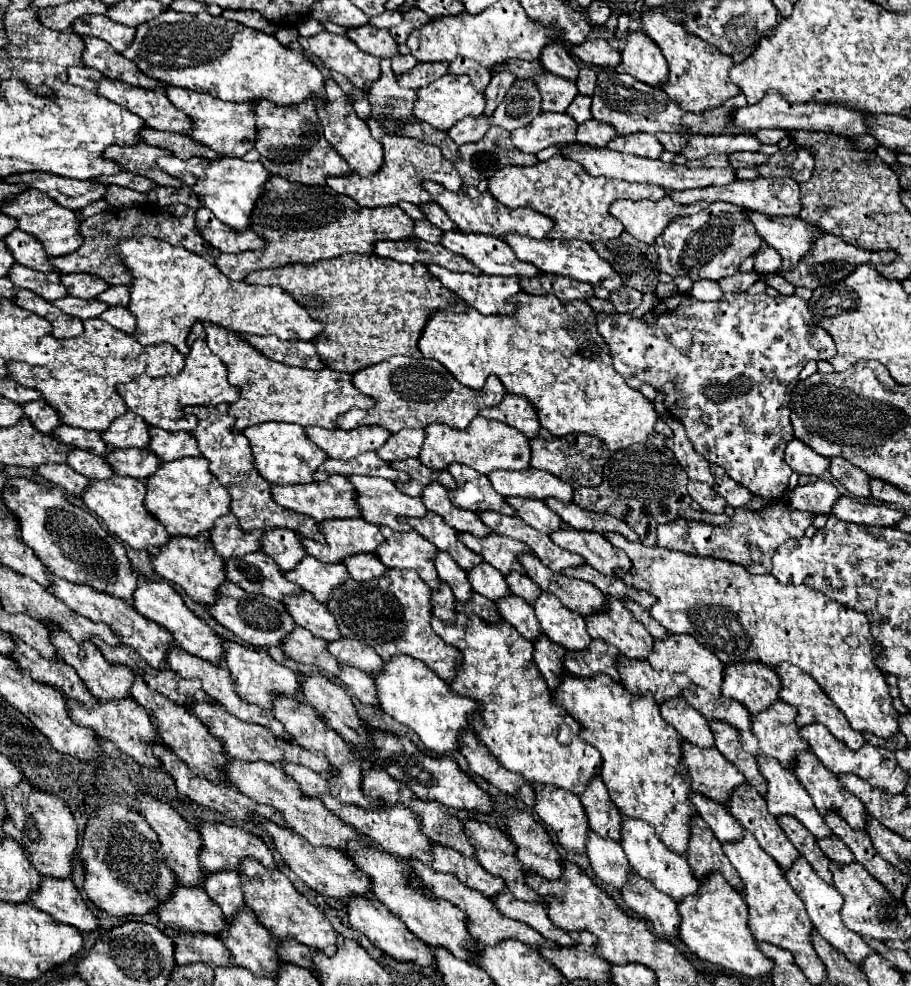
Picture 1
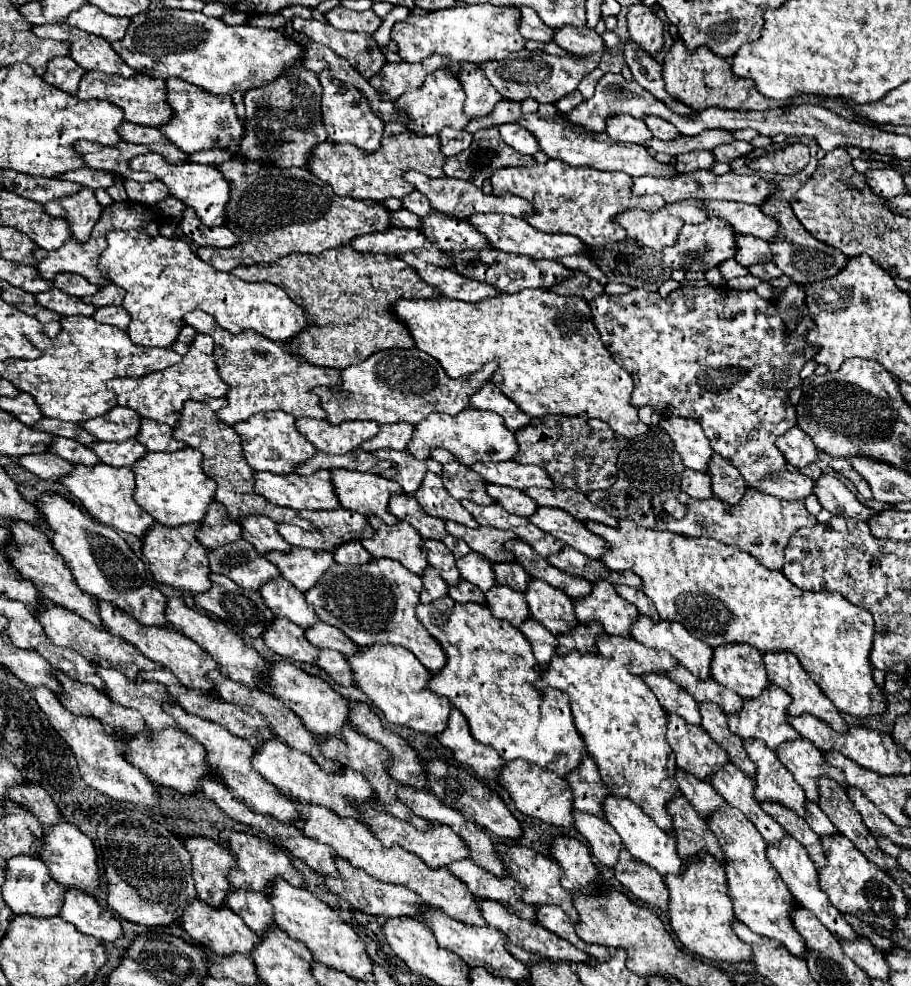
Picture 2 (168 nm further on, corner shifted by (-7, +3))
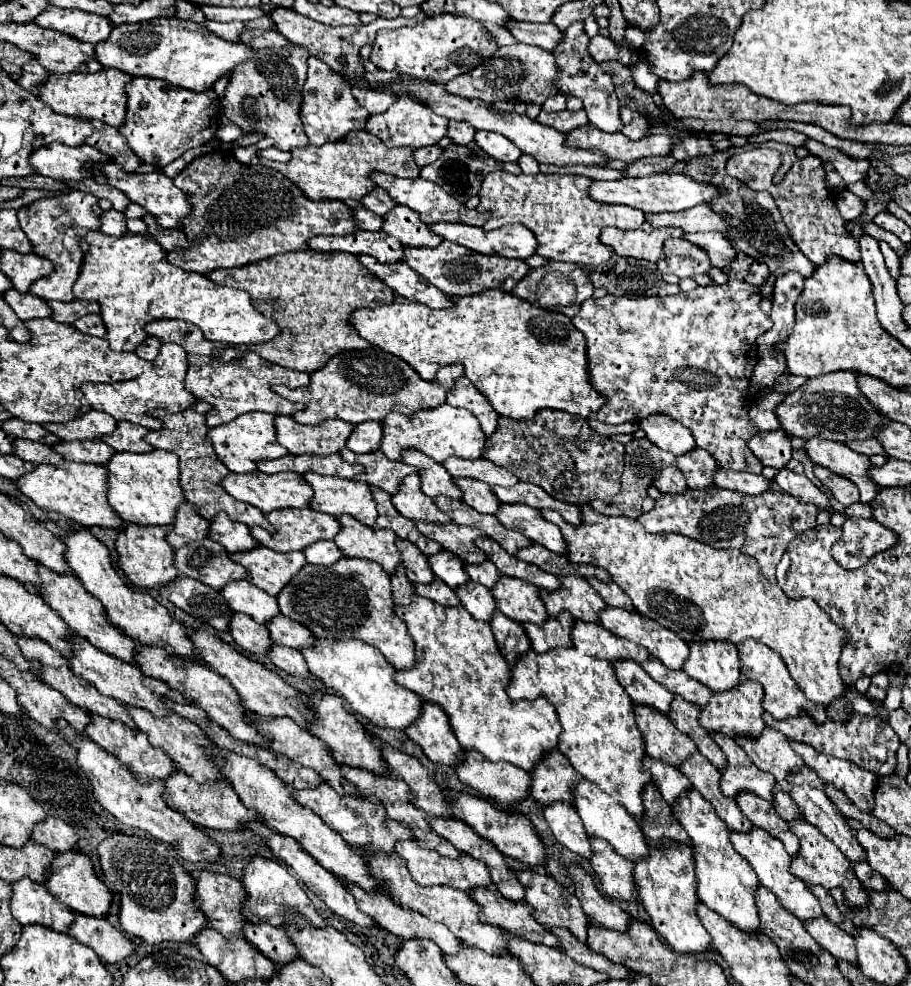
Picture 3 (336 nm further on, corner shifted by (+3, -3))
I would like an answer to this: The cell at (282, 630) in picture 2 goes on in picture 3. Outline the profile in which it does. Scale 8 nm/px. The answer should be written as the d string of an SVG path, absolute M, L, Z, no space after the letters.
M235 613L229 629L231 629L231 635L233 635L237 647L243 651L249 651L251 655L265 655L267 657L275 645L267 627L255 623L253 619L249 619L249 615Z

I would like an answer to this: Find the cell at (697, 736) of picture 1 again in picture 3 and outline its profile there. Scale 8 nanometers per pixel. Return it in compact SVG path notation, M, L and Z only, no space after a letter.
M633 661L615 663L615 675L623 685L623 689L627 691L627 695L633 699L633 703L653 707L665 715L669 713L675 695L665 687L661 687L657 681L653 681L639 663Z

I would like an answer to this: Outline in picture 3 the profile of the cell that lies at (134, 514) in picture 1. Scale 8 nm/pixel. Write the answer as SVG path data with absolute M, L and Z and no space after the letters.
M63 461L59 465L37 465L35 471L25 473L17 483L19 489L33 499L39 507L47 511L57 511L67 515L69 519L85 525L85 527L111 527L111 529L123 529L125 521L119 519L119 515L109 507L107 503L107 467L103 465L89 465L89 463L73 463Z

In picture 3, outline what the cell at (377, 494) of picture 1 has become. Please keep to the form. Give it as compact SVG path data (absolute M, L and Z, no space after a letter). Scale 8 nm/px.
M305 473L305 481L313 487L315 495L311 501L311 509L329 513L335 517L351 515L361 523L373 527L377 519L377 509L371 497L369 483L361 483L355 479L341 477L325 477L317 473Z

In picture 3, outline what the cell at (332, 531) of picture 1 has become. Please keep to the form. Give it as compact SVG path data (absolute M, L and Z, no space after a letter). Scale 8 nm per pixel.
M309 507L305 509L281 509L281 511L271 511L267 513L269 523L277 529L277 533L269 533L261 527L251 527L251 535L263 545L269 547L273 551L285 553L285 551L303 551L309 545L317 543L317 541L331 541L337 531L339 531L339 521L327 513L317 513Z

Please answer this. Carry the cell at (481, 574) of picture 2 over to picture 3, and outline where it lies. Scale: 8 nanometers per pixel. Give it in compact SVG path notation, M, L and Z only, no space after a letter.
M449 551L429 557L429 565L433 567L435 577L445 581L451 589L457 589L469 581L469 575L465 575L463 559L457 559L457 555L453 555Z

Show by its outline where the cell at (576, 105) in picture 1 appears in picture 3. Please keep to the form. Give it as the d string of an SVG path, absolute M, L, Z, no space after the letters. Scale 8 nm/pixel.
M553 95L543 103L543 109L547 113L555 113L555 111L563 111L565 109L565 97L563 95Z

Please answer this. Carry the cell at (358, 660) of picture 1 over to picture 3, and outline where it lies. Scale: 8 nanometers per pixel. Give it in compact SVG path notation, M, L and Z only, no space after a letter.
M277 615L275 619L271 619L267 629L277 645L301 649L301 647L313 647L315 643L315 635L307 627L303 627L301 623L293 623L293 619L285 615Z

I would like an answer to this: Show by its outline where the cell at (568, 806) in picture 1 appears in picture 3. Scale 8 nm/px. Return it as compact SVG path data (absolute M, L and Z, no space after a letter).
M465 751L465 763L457 767L457 775L465 785L493 799L503 809L513 809L531 797L531 775L527 771L513 767L513 763L493 763L477 751Z

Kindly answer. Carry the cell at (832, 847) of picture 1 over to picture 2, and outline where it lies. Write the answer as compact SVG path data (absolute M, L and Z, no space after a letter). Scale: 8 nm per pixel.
M807 801L807 815L805 821L809 823L809 827L817 833L817 835L833 835L837 833L837 829L833 827L833 823L829 821L829 817L819 809L817 803Z

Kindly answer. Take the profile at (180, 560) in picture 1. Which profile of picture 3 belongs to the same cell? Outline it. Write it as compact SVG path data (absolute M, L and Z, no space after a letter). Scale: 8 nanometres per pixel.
M125 525L125 531L119 533L115 547L119 553L119 565L129 577L129 581L139 589L163 589L177 579L177 569L173 567L173 549L169 547L165 535L171 529L165 527L137 527Z

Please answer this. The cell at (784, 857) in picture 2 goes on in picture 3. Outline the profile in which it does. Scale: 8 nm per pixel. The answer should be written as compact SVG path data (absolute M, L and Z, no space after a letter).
M753 827L749 833L731 833L731 843L735 847L735 851L739 855L743 855L753 871L759 875L759 881L763 887L767 887L771 893L775 893L775 897L779 899L779 903L791 911L793 915L797 915L803 923L805 921L813 921L813 919L819 919L823 915L823 909L817 901L817 897L805 887L805 883L801 879L797 879L791 871L789 871L789 865L791 865L791 857L789 853L785 851L783 843L779 839L775 839L773 835L769 835L767 831L759 829L759 827Z

